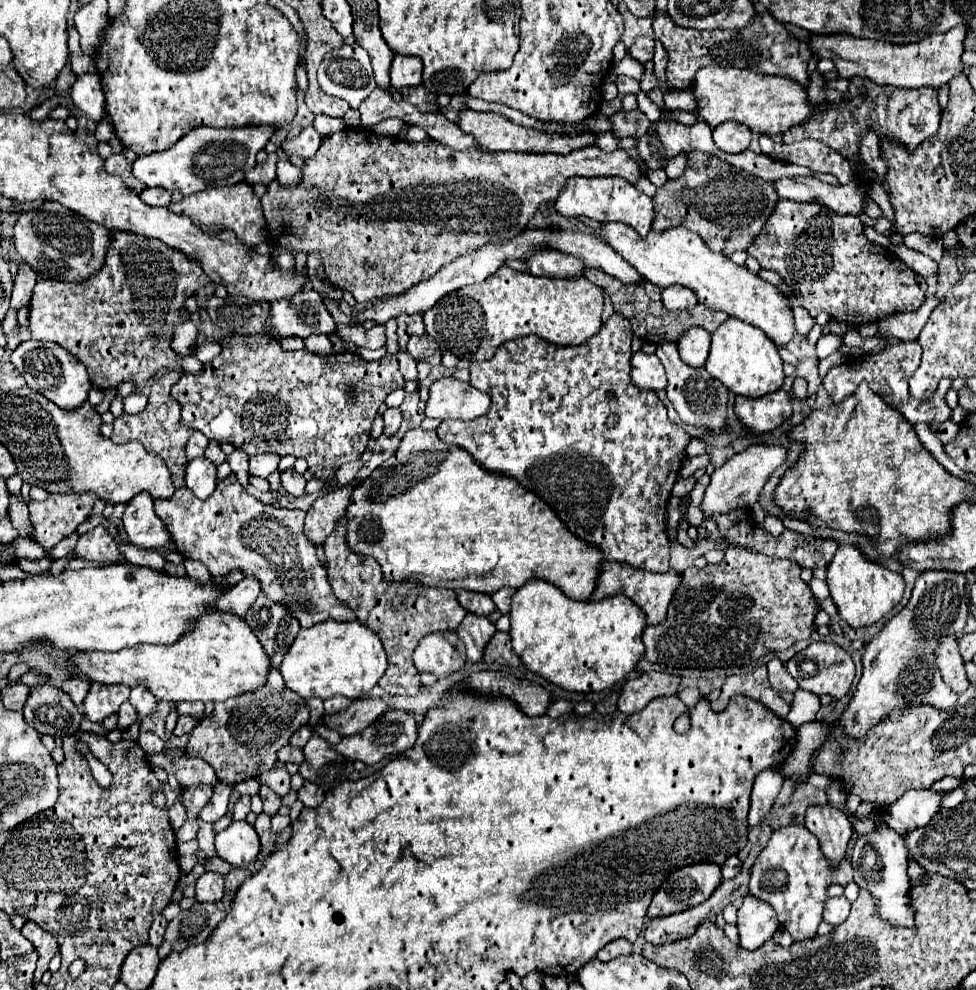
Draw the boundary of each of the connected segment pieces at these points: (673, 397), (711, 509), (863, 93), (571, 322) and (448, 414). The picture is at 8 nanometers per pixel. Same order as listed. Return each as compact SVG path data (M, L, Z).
M661 343L657 345L657 351L655 355L661 359L665 371L667 371L667 379L669 379L669 385L667 385L667 397L669 401L673 403L675 411L679 413L681 421L687 423L687 425L693 425L697 429L707 429L709 433L723 433L727 429L727 405L729 405L729 391L727 387L715 379L715 389L711 387L711 377L705 369L693 369L689 365L685 365L679 357L679 351L677 351L677 345L675 343Z
M751 445L743 453L735 453L721 469L715 469L711 475L711 483L705 489L705 497L701 501L701 511L705 517L731 513L733 509L751 509L757 501L761 487L767 477L787 459L787 451L779 445Z
M813 69L811 83L807 87L807 101L811 107L821 107L813 111L801 125L795 125L783 133L783 143L795 143L801 139L817 139L829 145L844 158L859 155L861 137L867 131L877 133L877 137L885 137L887 141L895 141L913 153L917 145L939 129L941 107L937 101L937 89L897 89L897 87L879 87L873 81L865 81L861 77L849 79L849 89L839 103L831 103L825 95L825 79Z
M501 267L487 281L469 285L449 293L423 315L425 331L443 349L467 361L487 361L501 343L537 335L555 345L581 345L601 329L603 291L579 277L577 281L561 281L549 277L523 275L509 267Z
M449 377L449 379L439 379L439 381L433 381L431 387L429 387L429 399L427 399L427 407L425 407L425 415L431 417L431 419L425 419L427 425L421 423L421 427L425 429L437 429L437 425L445 419L459 419L459 421L471 421L471 419L477 419L481 417L483 413L487 413L489 409L489 397L487 393L483 391L477 391L473 389L469 383L463 383L455 377Z

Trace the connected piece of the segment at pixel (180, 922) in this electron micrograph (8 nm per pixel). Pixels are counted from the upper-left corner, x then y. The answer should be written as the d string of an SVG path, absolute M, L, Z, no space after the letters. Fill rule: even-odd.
M195 903L191 909L181 911L165 931L165 941L175 951L183 951L189 945L203 943L211 937L213 929L225 919L225 911L215 903Z

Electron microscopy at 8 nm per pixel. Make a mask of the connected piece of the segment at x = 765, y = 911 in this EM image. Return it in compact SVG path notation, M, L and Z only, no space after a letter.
M747 895L737 913L737 929L739 947L755 951L773 937L773 933L779 929L779 921L771 905L765 905L763 901Z

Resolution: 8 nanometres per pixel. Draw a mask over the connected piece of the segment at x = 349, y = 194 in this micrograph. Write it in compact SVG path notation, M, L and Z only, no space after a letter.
M349 129L349 131L339 131L339 133L323 139L319 153L313 159L305 161L301 185L281 187L277 181L273 181L271 185L267 185L267 193L261 197L261 203L263 203L263 213L267 219L267 229L279 247L291 249L293 255L299 251L307 251L307 253L321 251L323 253L323 267L327 271L331 285L341 287L343 291L349 291L357 303L369 303L369 301L379 299L379 297L393 297L397 293L405 293L405 289L411 289L413 285L429 279L433 273L437 273L449 261L455 261L457 257L471 253L473 249L479 249L481 245L487 245L489 241L505 241L505 239L515 237L517 233L525 231L529 219L535 215L535 211L541 207L541 203L555 201L557 193L563 189L565 181L569 177L575 177L575 175L581 175L581 177L621 177L629 183L635 183L641 177L639 165L623 149L617 149L613 153L605 153L599 147L591 145L585 149L575 149L567 157L565 155L551 155L551 153L549 155L531 155L531 153L513 153L513 151L489 153L489 151L479 151L479 149L455 151L455 149L443 147L431 139L425 139L423 143L407 143L403 139L397 139L397 137L377 135L369 129L361 129L361 131Z

